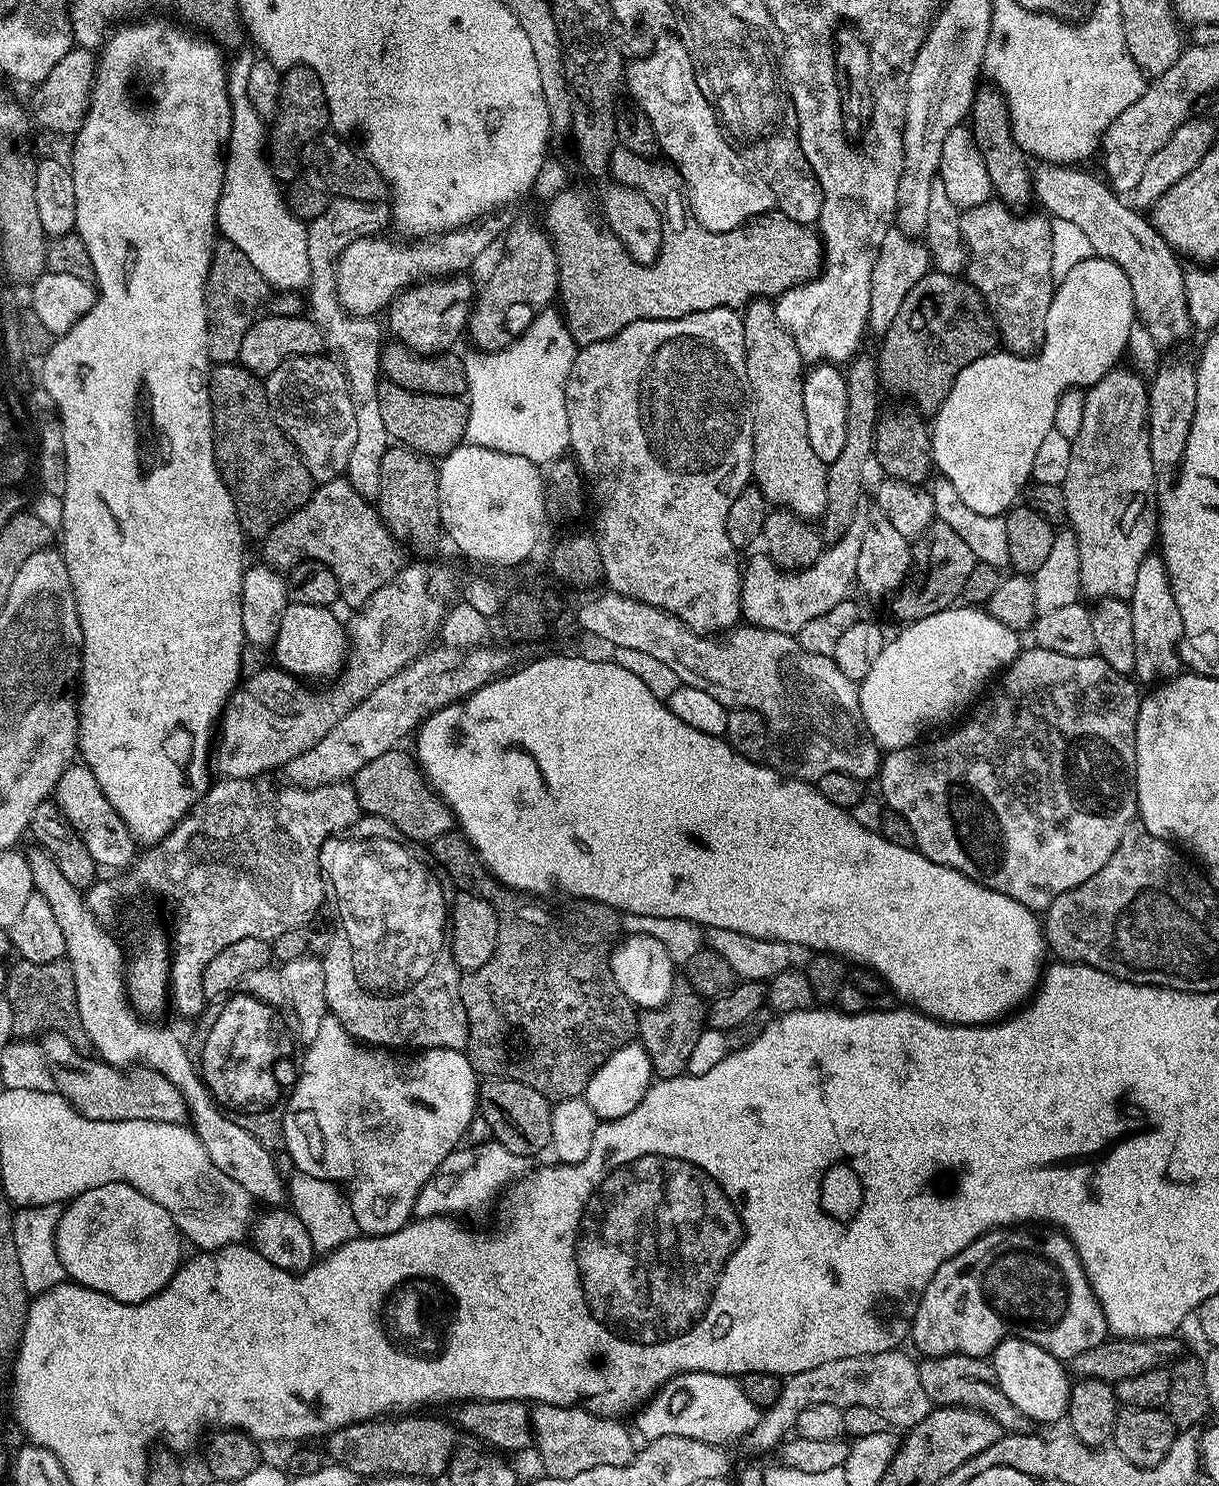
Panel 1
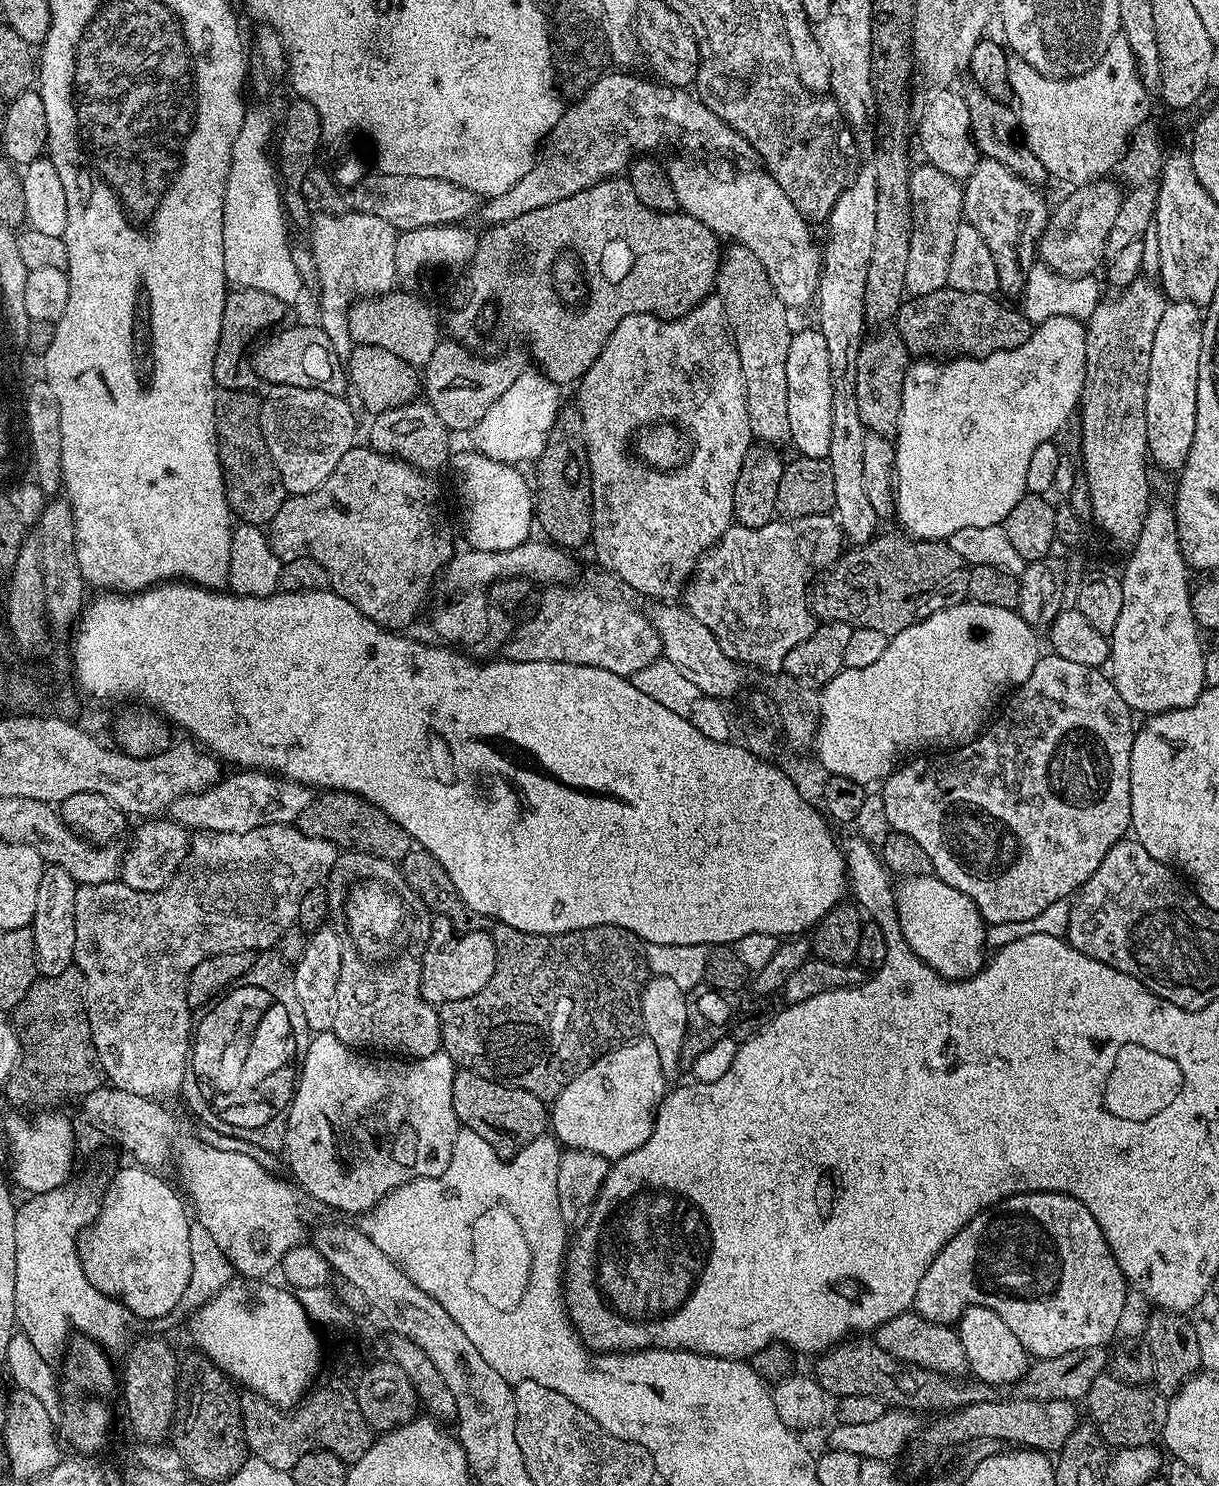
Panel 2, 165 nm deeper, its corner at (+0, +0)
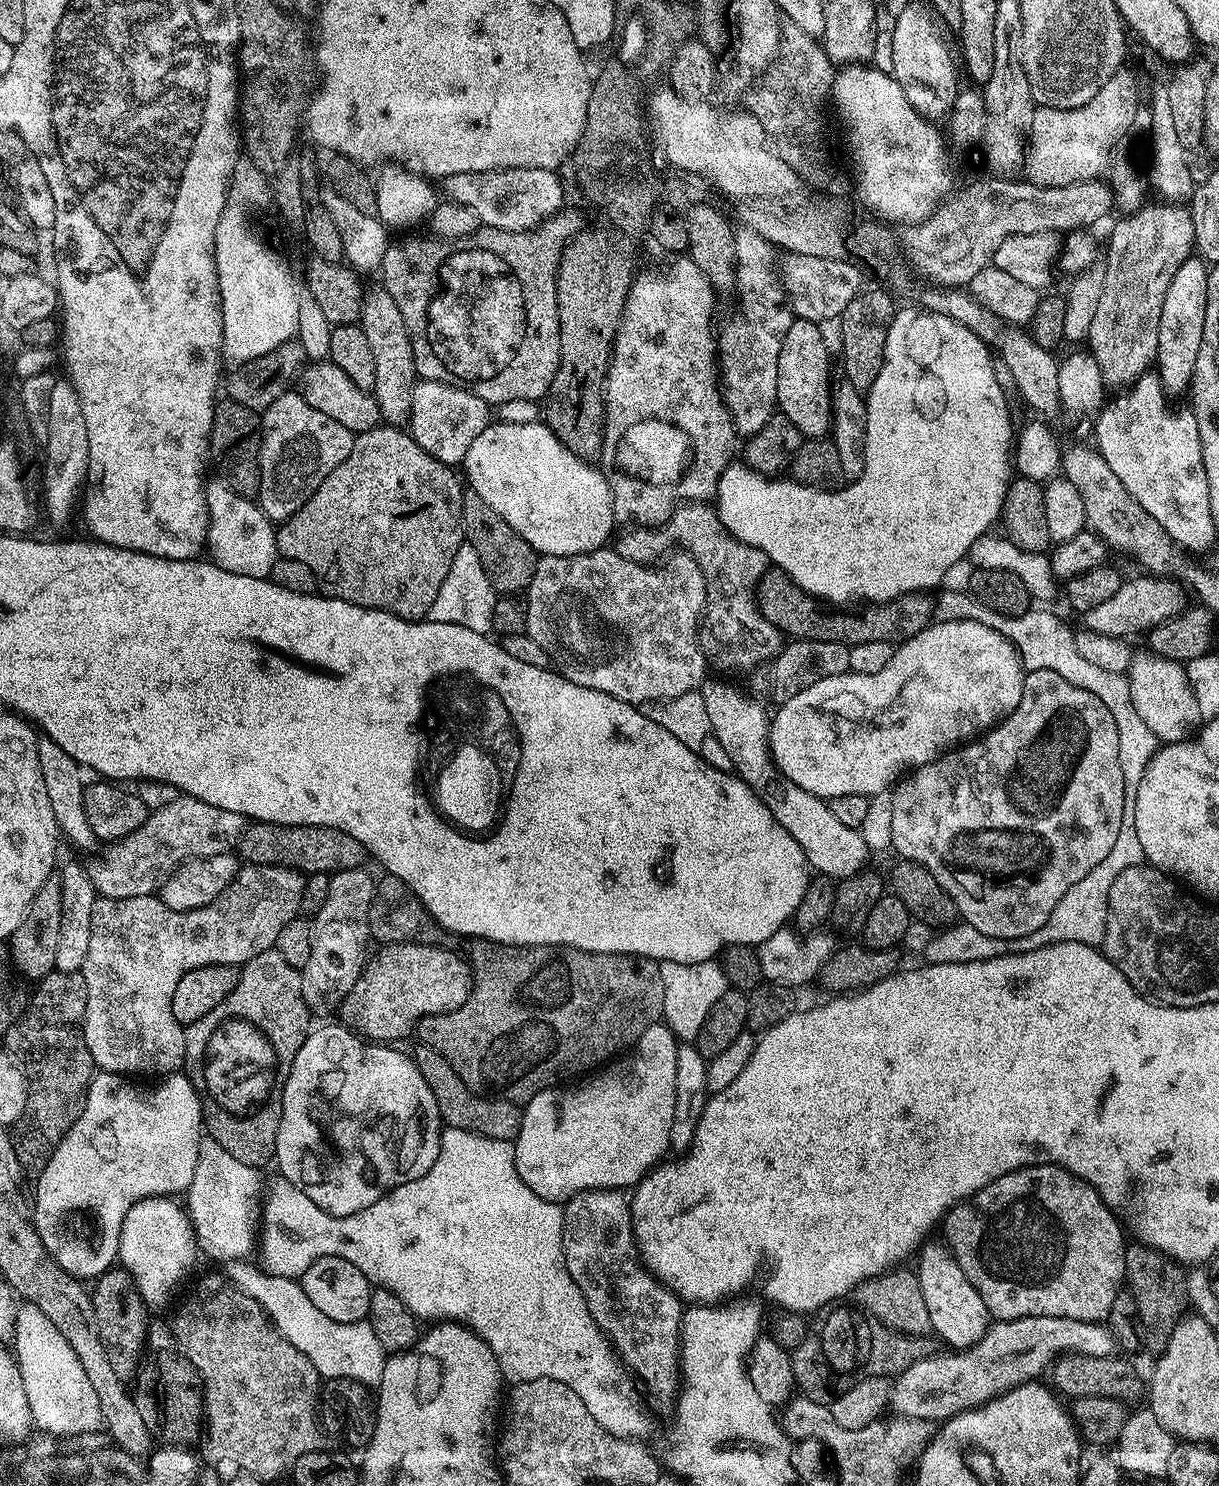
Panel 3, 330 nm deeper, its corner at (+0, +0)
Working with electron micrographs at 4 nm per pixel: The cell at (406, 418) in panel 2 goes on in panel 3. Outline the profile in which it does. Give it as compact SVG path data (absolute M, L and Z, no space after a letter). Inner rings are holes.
M377 290L370 296L365 295L360 308L358 327L366 334L370 354L374 354L376 367L374 395L376 405L380 408L381 421L388 426L407 425L412 414L412 387L416 385L418 377L412 343L394 298L390 298L390 294L383 290Z

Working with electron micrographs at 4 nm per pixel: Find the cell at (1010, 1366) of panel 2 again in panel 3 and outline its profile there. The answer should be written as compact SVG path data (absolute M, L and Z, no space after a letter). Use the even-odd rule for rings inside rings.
M925 1243L918 1252L918 1257L920 1256L918 1277L922 1288L923 1300L926 1302L926 1307L930 1312L931 1331L935 1335L940 1335L949 1344L949 1349L963 1350L973 1348L988 1333L990 1327L988 1307L986 1306L986 1302L982 1302L978 1290L974 1290L974 1286L970 1286L970 1278L966 1278L966 1274L962 1274L958 1262L952 1259L947 1247L940 1245L939 1248L938 1245L932 1243Z

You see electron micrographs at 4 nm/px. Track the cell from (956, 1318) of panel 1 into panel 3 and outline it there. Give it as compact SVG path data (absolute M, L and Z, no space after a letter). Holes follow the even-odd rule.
M1041 1162L1039 1164L1032 1164L1029 1168L1019 1168L1013 1172L1007 1172L1002 1174L1002 1178L998 1178L994 1182L990 1182L990 1186L986 1186L982 1190L978 1190L967 1200L956 1205L948 1211L948 1215L944 1217L942 1221L942 1229L944 1228L944 1236L946 1241L946 1247L952 1257L952 1259L958 1262L958 1266L962 1270L962 1274L966 1274L966 1278L970 1278L970 1286L974 1286L974 1290L978 1290L978 1294L982 1298L982 1302L986 1302L988 1307L989 1317L996 1320L1017 1320L1018 1318L1026 1318L1027 1316L1065 1316L1066 1318L1080 1319L1082 1322L1101 1323L1107 1321L1109 1314L1112 1312L1114 1306L1114 1298L1122 1290L1122 1285L1125 1283L1124 1279L1124 1249L1126 1247L1126 1239L1124 1240L1125 1229L1122 1227L1121 1221L1114 1215L1112 1209L1107 1208L1102 1202L1102 1198L1093 1190L1085 1180L1078 1178L1074 1174L1070 1174L1065 1168L1060 1168L1056 1164L1049 1164L1047 1162Z

